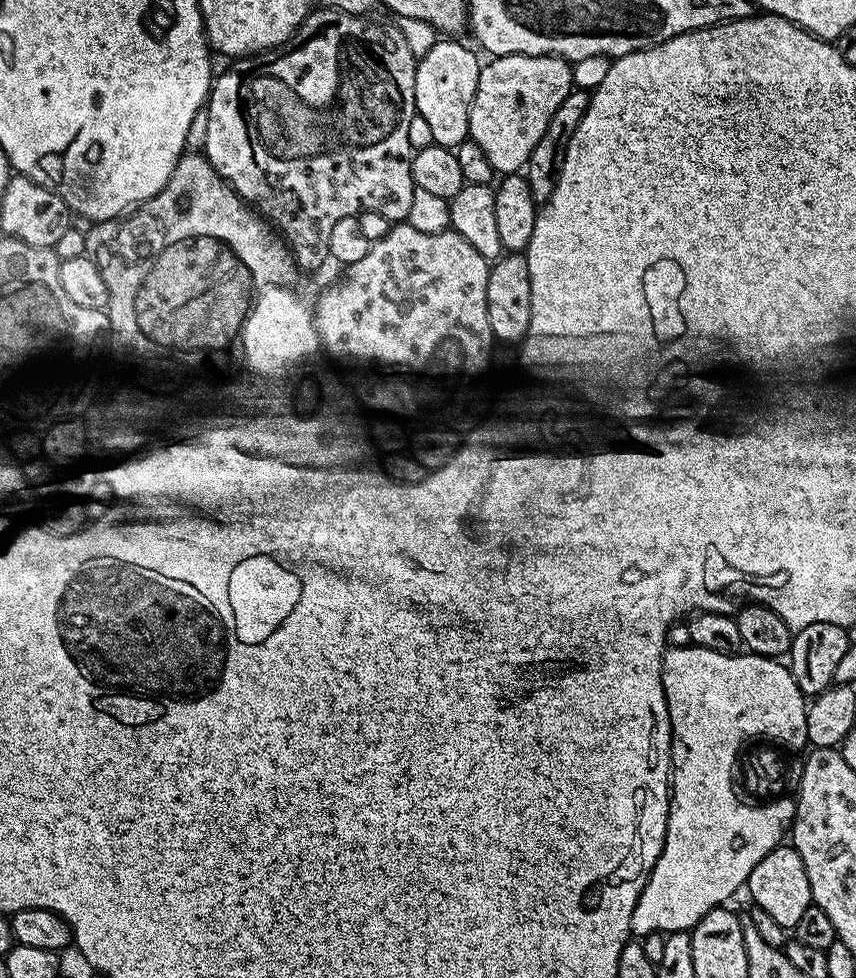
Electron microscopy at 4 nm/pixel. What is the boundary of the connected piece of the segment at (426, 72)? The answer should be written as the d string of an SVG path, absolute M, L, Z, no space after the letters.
M456 38L437 39L433 48L419 57L414 78L414 102L415 115L422 118L431 143L455 150L469 139L468 105L478 86L482 60L466 45L452 39Z

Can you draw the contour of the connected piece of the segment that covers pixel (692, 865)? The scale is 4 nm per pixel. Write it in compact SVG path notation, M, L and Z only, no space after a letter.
M689 646L686 648L671 648L669 647L664 654L664 669L660 671L660 681L664 687L664 697L668 703L668 717L670 718L670 726L672 727L672 771L670 773L670 799L668 801L668 825L666 826L666 838L664 839L664 848L660 851L660 857L658 862L654 866L654 870L650 874L650 878L646 882L646 886L640 892L640 897L638 898L638 906L634 906L634 914L632 915L632 936L636 938L644 938L640 936L648 936L651 932L660 932L659 934L667 934L669 932L688 932L689 930L696 927L696 923L704 917L706 913L711 910L711 908L719 908L721 906L727 905L729 903L728 899L735 894L736 891L743 889L748 883L750 874L754 870L754 866L758 866L758 862L762 862L762 858L766 858L766 854L770 854L770 850L781 847L782 841L780 840L789 835L790 829L792 827L792 819L796 813L796 802L795 799L791 800L789 804L772 804L772 808L736 808L736 800L732 800L732 792L728 792L728 764L732 764L732 752L736 752L736 744L740 744L740 736L745 734L750 734L752 732L768 732L768 736L780 736L780 740L788 740L788 745L793 750L799 750L800 747L805 747L808 744L808 735L806 734L806 714L808 709L806 707L806 697L803 692L801 692L798 682L794 682L792 677L792 669L787 663L781 662L779 659L773 658L771 656L754 656L751 654L741 654L738 656L731 656L730 654L718 654L714 650L702 650L701 648L695 646Z

